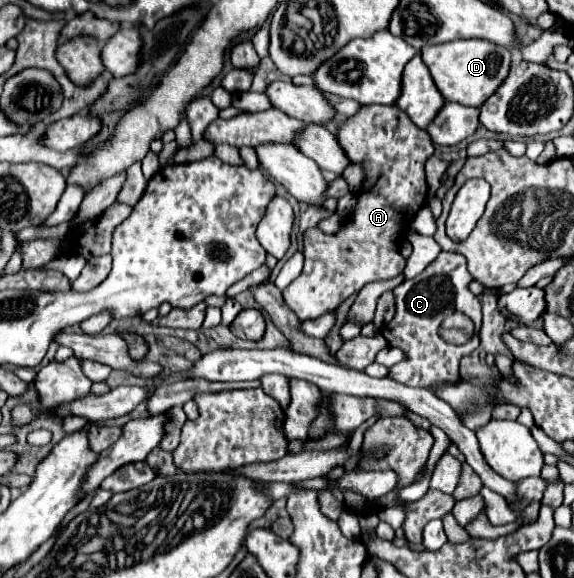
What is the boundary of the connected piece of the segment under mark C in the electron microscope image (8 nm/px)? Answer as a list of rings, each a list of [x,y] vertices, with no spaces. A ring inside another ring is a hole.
[[[441,251],[439,257],[417,277],[403,281],[393,289],[395,295],[395,315],[381,329],[381,335],[389,345],[399,347],[405,353],[405,359],[393,365],[389,377],[409,385],[409,387],[431,387],[435,383],[453,383],[459,379],[459,361],[463,355],[471,353],[479,345],[479,325],[481,325],[481,303],[469,291],[469,283],[473,277],[467,271],[467,261],[459,253]],[[461,311],[475,325],[475,335],[465,345],[451,345],[439,337],[439,325],[449,313]]]

